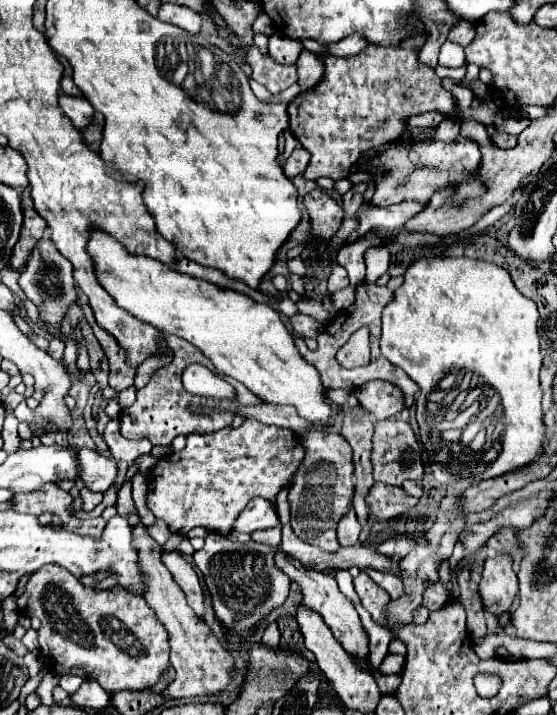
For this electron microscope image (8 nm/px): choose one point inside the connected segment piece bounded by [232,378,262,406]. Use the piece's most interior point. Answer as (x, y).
(244, 397)

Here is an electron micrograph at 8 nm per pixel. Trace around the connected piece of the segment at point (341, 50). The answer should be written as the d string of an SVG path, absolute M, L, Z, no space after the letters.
M350 34L350 36L342 38L340 42L326 44L326 46L328 46L330 54L334 54L334 56L352 56L352 54L358 54L366 44L368 44L366 36L362 36L362 34Z

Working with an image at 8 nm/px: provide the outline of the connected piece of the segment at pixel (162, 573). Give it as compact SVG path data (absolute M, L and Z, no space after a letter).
M138 524L136 530L140 530L140 538L134 538L132 542L136 542L136 548L140 550L140 560L144 562L144 574L148 574L148 594L144 598L148 606L156 612L156 616L164 620L172 646L170 666L176 670L174 682L162 694L172 698L194 698L224 692L234 676L234 660L230 652L218 642L212 628L202 618L198 618L196 612L186 604L184 592L180 590L180 586L176 586L176 582L172 582L168 570L164 570L164 566L156 562L156 554L152 554L152 546L156 546L156 540L150 538L144 524Z

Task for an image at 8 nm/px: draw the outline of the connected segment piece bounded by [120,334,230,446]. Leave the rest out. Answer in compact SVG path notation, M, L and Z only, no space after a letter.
M166 336L166 342L170 346L170 350L174 352L174 360L162 368L158 368L150 382L138 390L136 402L132 404L132 408L122 410L120 416L120 432L124 438L128 440L138 440L138 438L148 438L154 446L168 446L178 434L192 434L192 432L214 432L220 428L230 426L230 420L226 418L228 412L216 412L212 418L202 418L202 416L192 416L188 406L192 404L202 404L202 406L216 406L216 408L228 408L228 404L224 400L214 400L214 398L200 398L200 396L192 396L184 390L182 386L182 368L194 362L200 362L208 368L212 368L212 362L192 344L188 344L184 338L180 336Z

